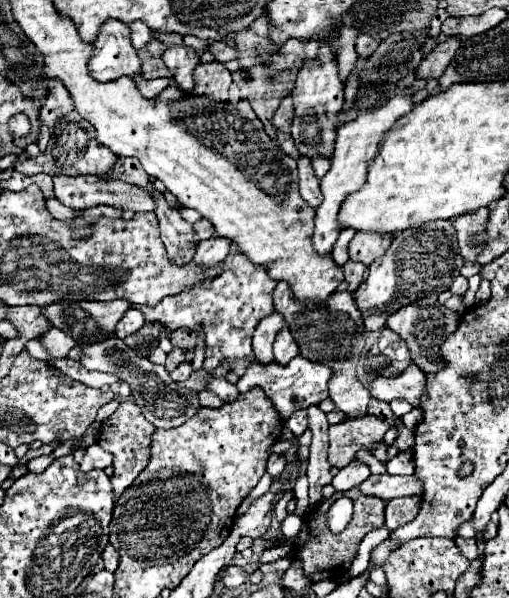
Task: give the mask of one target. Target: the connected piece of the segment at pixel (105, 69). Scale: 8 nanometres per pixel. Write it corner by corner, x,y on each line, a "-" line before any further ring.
108,19
108,21
100,27
98,37
96,37
96,41
94,41
92,45
94,45
94,51
92,51
90,61
88,61
88,71
90,71
90,75
92,75
96,81
100,81
100,83
116,81
118,77
128,75
128,77
134,77
134,79
136,79
140,93
142,93
144,97
148,97
148,99
154,99
160,91
164,91
168,85
174,83
172,79
152,79
152,81
146,81
146,79
140,75
140,59
138,59
136,49
134,49
132,43
130,43
130,29
128,29
128,25
122,23
122,21

